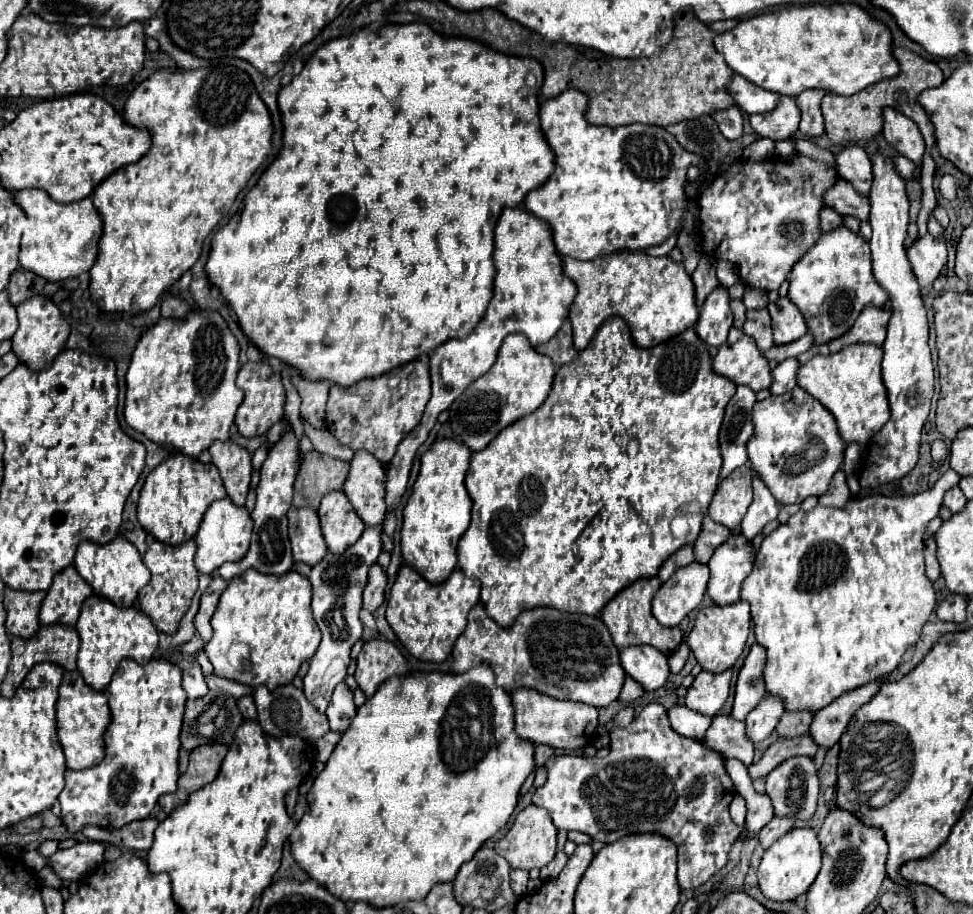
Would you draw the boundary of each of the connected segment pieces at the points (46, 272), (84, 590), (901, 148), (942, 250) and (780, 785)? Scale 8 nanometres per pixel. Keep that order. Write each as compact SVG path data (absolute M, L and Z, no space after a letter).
M43 189L15 191L15 201L27 213L27 227L23 229L19 263L47 281L67 281L89 273L97 259L99 239L103 233L103 217L93 205L91 197L77 203L57 203Z
M73 565L65 567L61 573L57 573L53 585L47 591L47 597L41 605L41 623L75 625L81 605L91 593L91 585L77 573L77 569L73 569Z
M885 109L883 113L885 125L883 125L883 135L887 143L903 157L913 161L917 167L921 167L921 159L925 153L925 143L923 135L917 129L917 125L905 117L903 113L897 113L895 109Z
M929 233L919 237L909 247L909 263L913 265L913 273L921 287L931 287L947 263L945 237L933 237Z
M795 755L785 759L765 777L765 781L767 781L767 795L771 797L775 807L775 815L809 819L815 813L817 795L819 795L819 779L817 779L817 769L811 757Z

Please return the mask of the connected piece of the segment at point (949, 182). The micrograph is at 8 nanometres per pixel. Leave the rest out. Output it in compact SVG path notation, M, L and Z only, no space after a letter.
M944 175L939 184L939 191L946 199L953 200L957 194L956 180L952 175Z

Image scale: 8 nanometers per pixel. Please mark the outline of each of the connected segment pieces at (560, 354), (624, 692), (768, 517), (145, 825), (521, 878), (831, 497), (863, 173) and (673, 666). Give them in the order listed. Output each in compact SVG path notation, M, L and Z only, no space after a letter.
M565 321L563 327L561 327L561 331L559 331L551 341L541 343L541 345L537 345L535 349L537 349L539 353L551 357L551 361L553 361L557 367L561 367L561 365L573 361L579 351L577 351L575 345L573 345L571 321Z
M627 677L627 679L625 679L625 685L623 685L623 689L621 689L621 695L619 695L619 701L621 701L621 703L631 703L633 699L641 697L643 693L645 693L645 689L641 687L641 683L637 683L635 679Z
M753 473L753 501L743 517L741 523L741 533L745 533L745 537L753 539L769 521L777 519L779 515L779 503L775 501L775 497L771 497L767 485L761 481L761 477L757 473Z
M147 817L143 821L129 823L119 831L113 831L111 835L107 835L107 841L125 849L151 849L157 825L159 823L153 817Z
M519 869L511 871L511 887L513 887L515 895L523 895L527 891L527 881L529 881L527 871L519 871Z
M839 469L829 485L829 489L819 497L819 505L825 507L843 507L849 501L849 487L847 487L847 475L843 469Z
M847 145L837 157L837 175L845 177L861 195L869 195L873 183L873 165L859 145Z
M682 642L680 646L674 650L669 656L669 666L671 674L678 674L683 669L688 657L689 649L685 642Z

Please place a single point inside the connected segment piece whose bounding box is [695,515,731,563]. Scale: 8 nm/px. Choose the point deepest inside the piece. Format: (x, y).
(712, 535)

